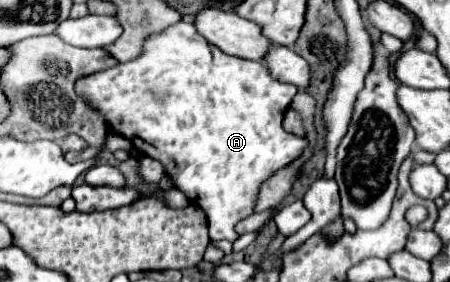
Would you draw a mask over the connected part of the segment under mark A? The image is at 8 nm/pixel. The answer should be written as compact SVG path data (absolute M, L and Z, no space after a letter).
M181 21L181 23L177 23L177 25L169 27L169 29L165 29L161 35L151 35L151 37L145 41L143 53L141 53L135 61L119 63L119 65L115 65L115 67L111 67L111 69L93 73L93 75L89 75L89 77L77 81L77 93L83 95L97 111L103 113L103 117L107 119L109 127L111 127L115 133L119 133L119 135L123 135L123 137L135 141L135 143L133 143L135 149L139 149L143 155L149 155L149 157L153 157L153 159L157 159L157 161L163 163L165 173L175 181L175 187L181 189L181 191L189 197L189 201L191 201L193 205L197 205L197 207L201 207L201 209L205 211L205 215L207 215L207 219L209 219L209 237L211 237L213 241L219 241L219 239L237 241L237 239L239 239L239 233L237 233L233 227L235 227L241 219L245 219L245 217L249 217L249 215L253 213L261 185L263 185L269 177L273 177L279 169L287 167L291 161L295 161L297 157L301 157L303 149L307 147L307 139L301 139L301 137L297 137L297 135L293 135L293 133L285 133L283 127L281 127L283 115L285 115L285 111L289 109L289 105L291 105L291 101L293 101L293 97L295 97L295 93L297 93L297 87L273 79L273 77L269 75L269 69L267 69L265 65L261 65L259 61L249 61L249 59L239 59L239 57L225 55L221 49L217 49L217 47L211 45L211 43L207 43L207 39L203 39L203 37L197 33L197 29L195 29L193 25L189 25L189 23L185 23L185 21Z

